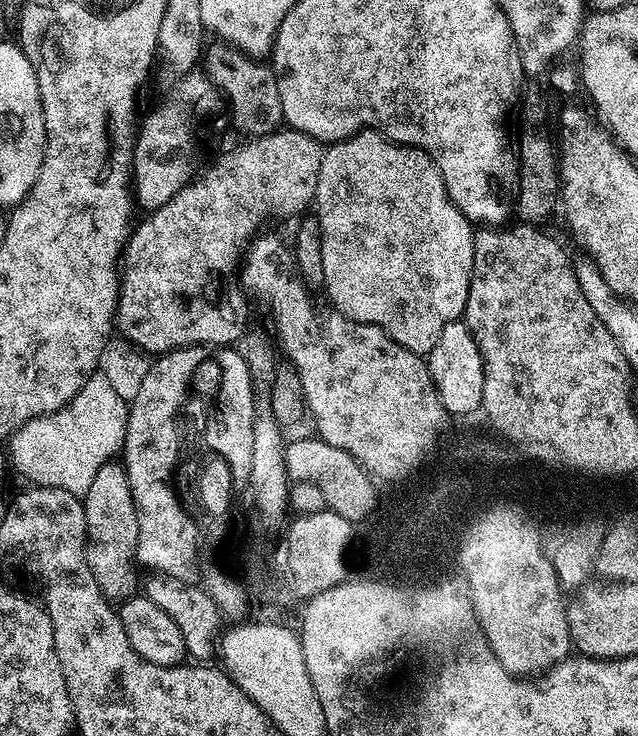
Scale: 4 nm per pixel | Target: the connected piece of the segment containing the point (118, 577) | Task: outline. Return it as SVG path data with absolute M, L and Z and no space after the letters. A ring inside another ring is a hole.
M112 458L104 464L102 470L94 474L94 482L90 482L90 490L86 490L82 499L88 535L88 540L84 543L86 562L105 596L127 598L138 588L138 580L136 584L138 514L123 463Z

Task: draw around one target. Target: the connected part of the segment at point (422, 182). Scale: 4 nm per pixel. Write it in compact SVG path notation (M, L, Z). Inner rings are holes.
M379 130L356 132L344 140L325 147L322 158L322 171L318 174L318 190L314 201L314 214L322 226L322 287L328 291L328 300L333 309L341 312L346 318L356 320L360 324L372 324L380 328L398 346L411 352L427 354L448 322L461 319L466 306L466 298L470 294L470 278L474 266L474 224L467 220L454 206L454 202L446 194L446 182L442 182L442 174L438 166L420 148L411 148L408 144L396 144Z

